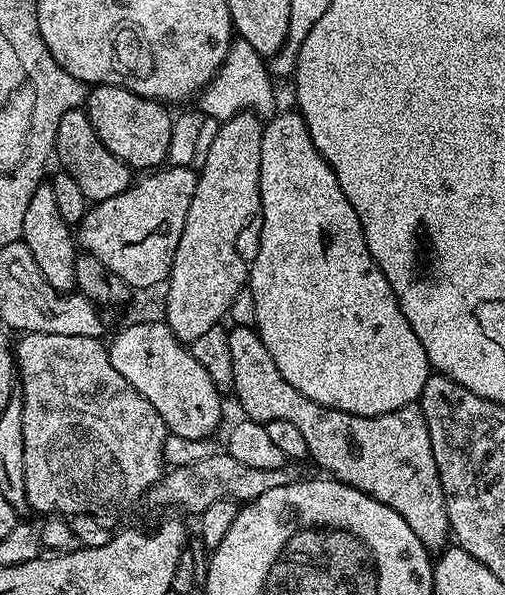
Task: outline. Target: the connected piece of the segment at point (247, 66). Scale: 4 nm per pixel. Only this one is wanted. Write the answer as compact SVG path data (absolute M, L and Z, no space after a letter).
M244 39L232 40L229 53L219 73L214 76L211 83L200 92L197 99L198 108L206 118L215 119L220 123L239 115L241 111L252 111L262 119L268 119L278 110L279 105L275 99L273 79L266 60L252 45Z

